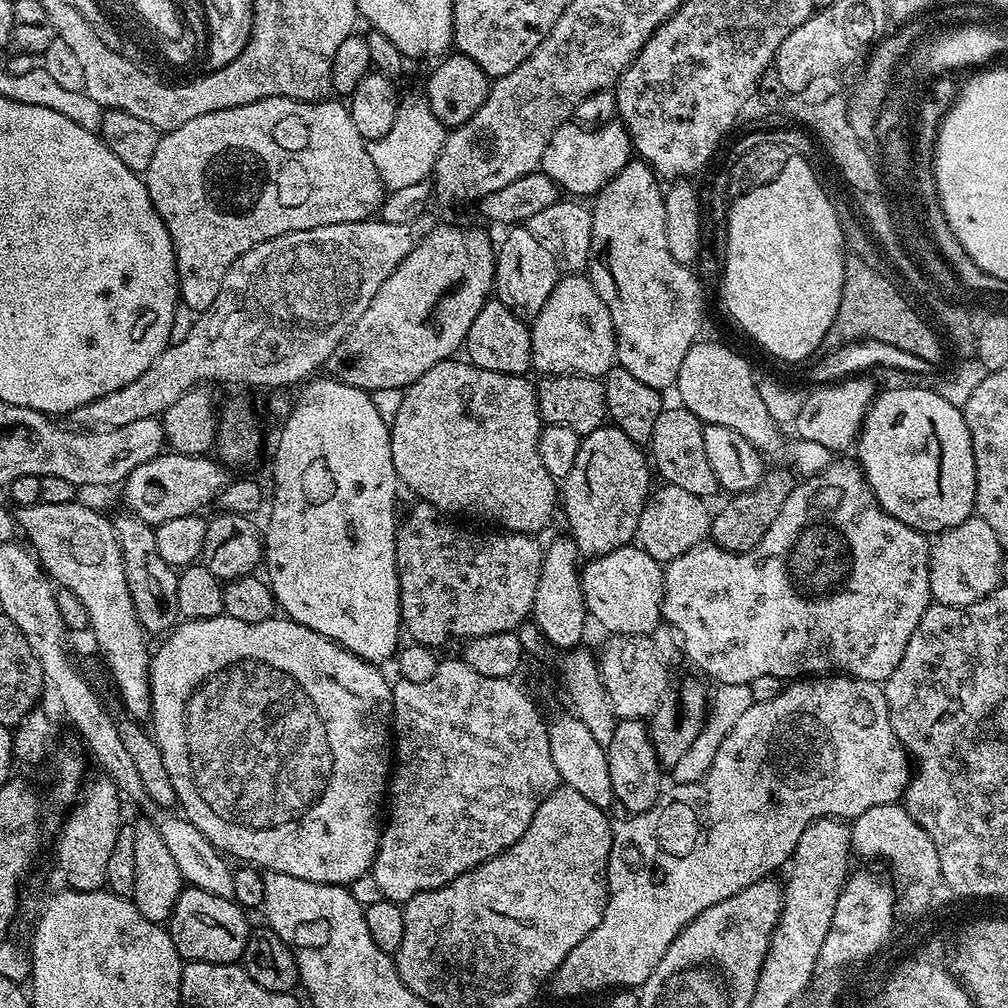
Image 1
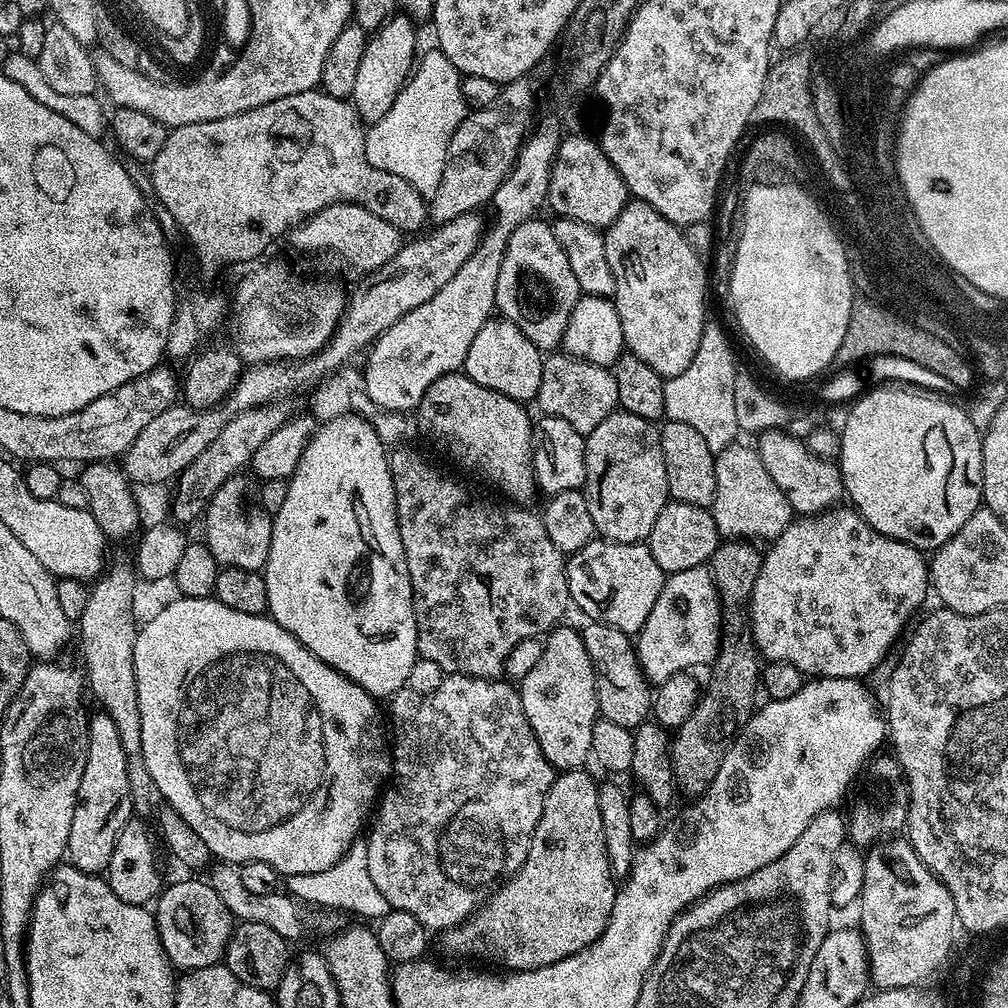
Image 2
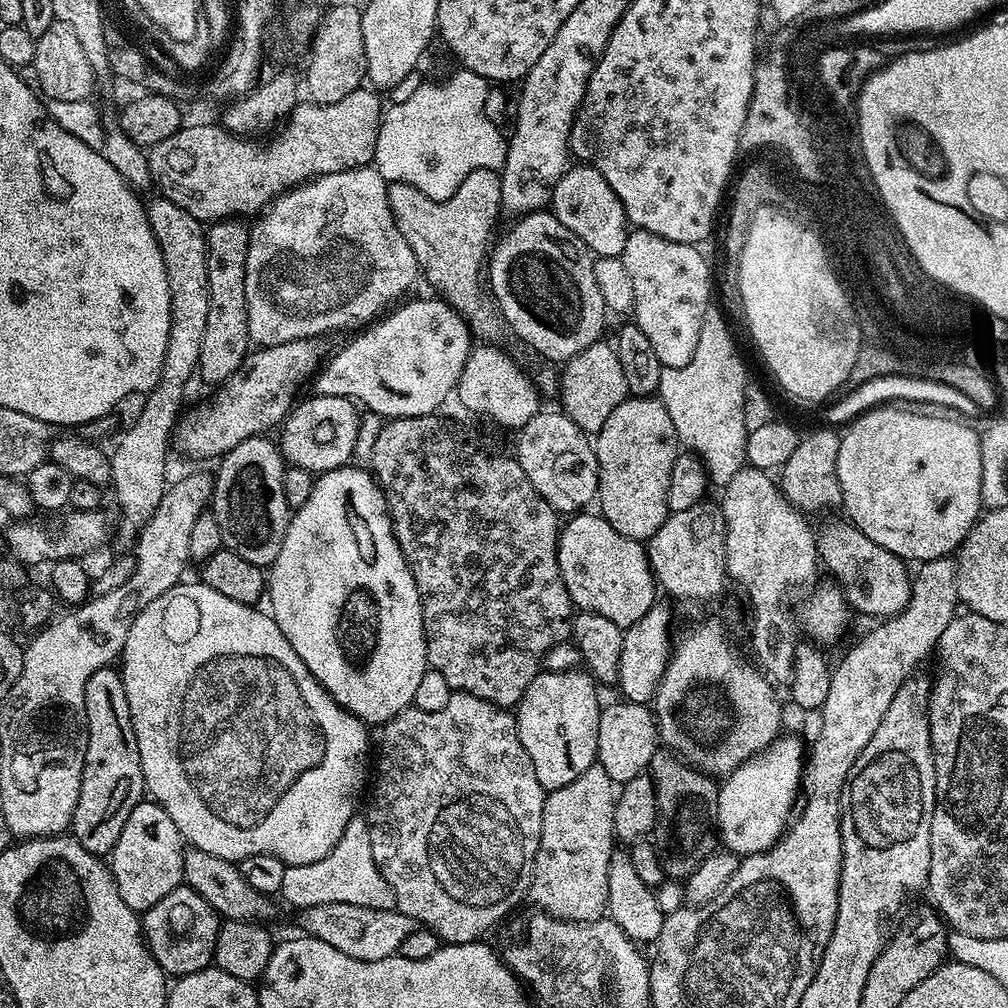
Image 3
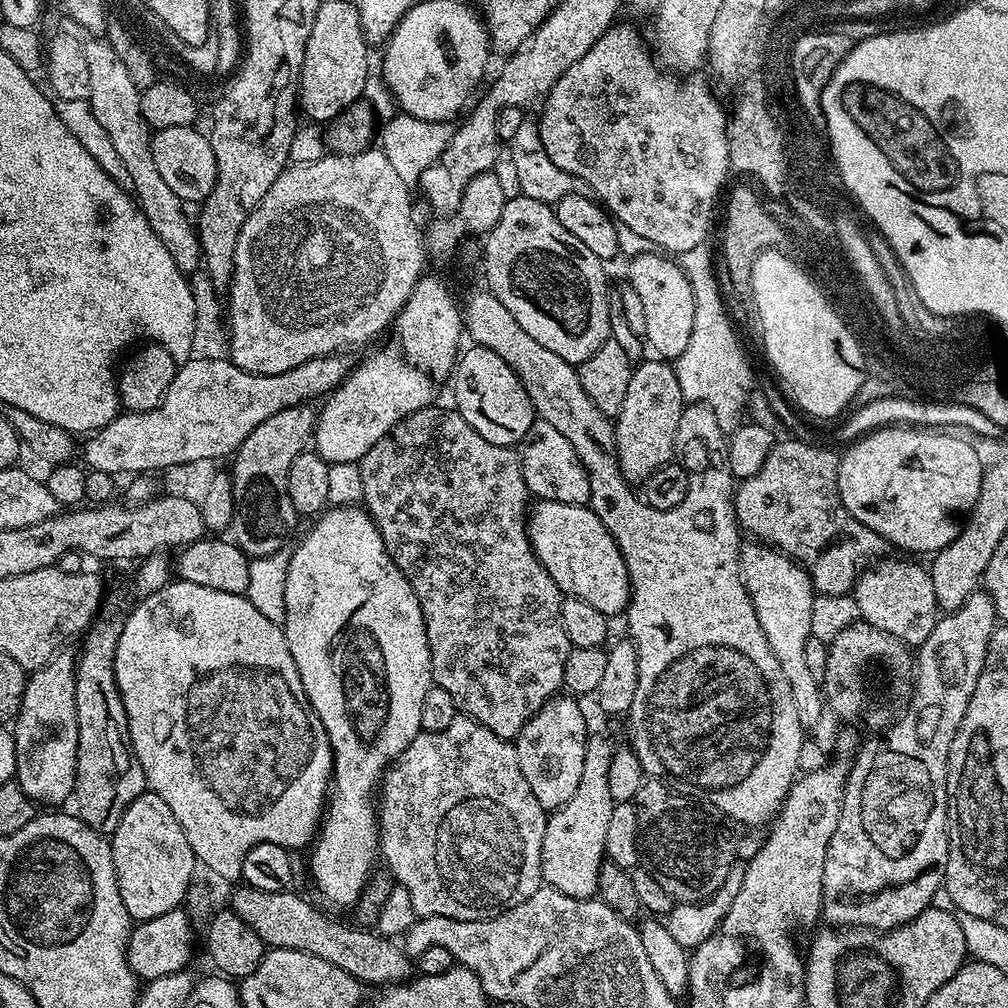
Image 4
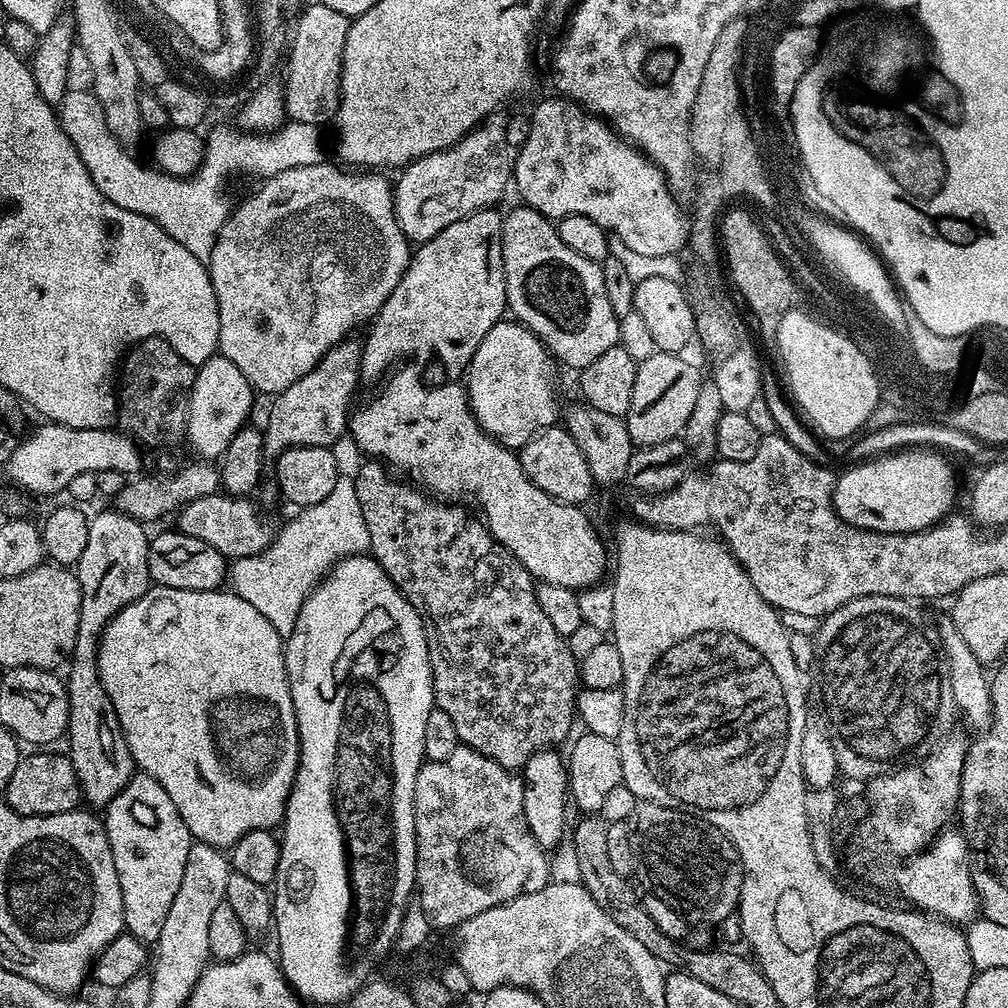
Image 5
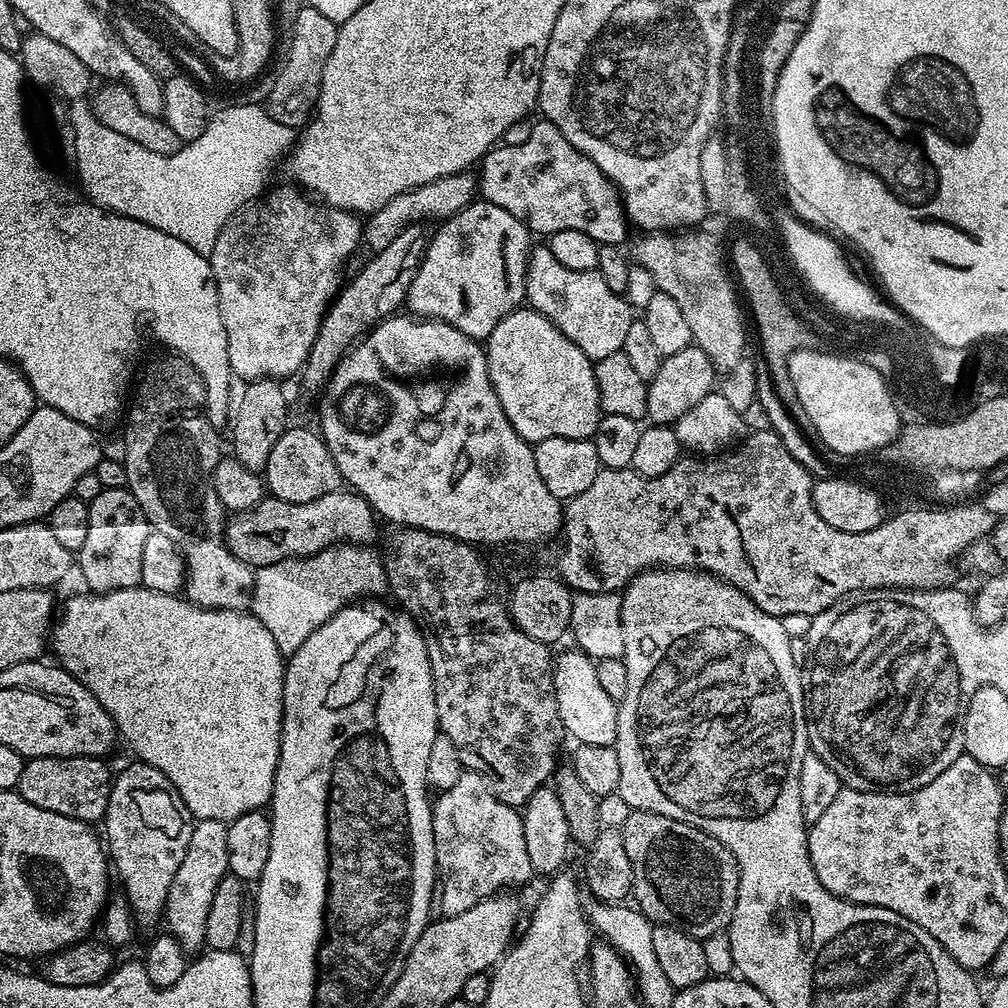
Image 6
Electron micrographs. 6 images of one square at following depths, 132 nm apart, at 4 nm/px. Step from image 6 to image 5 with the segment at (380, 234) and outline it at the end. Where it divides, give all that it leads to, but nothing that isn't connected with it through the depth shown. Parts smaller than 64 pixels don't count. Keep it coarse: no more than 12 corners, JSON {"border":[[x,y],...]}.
{"border":[[493,114],[412,161],[392,201],[409,242],[499,205],[517,149]]}

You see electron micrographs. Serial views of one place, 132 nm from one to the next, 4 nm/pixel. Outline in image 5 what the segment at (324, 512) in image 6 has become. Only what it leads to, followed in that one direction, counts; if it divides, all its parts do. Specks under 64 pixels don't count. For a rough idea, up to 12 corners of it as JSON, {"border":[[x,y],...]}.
{"border":[[243,496],[194,498],[179,531],[237,560],[274,527]]}

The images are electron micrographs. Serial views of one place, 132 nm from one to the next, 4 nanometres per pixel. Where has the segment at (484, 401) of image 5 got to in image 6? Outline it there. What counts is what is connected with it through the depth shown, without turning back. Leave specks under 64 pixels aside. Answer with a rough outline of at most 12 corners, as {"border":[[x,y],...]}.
{"border":[[517,307],[484,357],[523,440],[586,440],[602,413],[594,362]]}

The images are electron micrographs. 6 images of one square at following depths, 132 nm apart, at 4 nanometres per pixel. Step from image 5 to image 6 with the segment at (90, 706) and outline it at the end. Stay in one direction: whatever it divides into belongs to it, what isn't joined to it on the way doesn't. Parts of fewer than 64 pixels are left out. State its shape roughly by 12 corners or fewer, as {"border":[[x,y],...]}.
{"border":[[127,487],[87,501],[89,593],[141,587],[150,531]]}

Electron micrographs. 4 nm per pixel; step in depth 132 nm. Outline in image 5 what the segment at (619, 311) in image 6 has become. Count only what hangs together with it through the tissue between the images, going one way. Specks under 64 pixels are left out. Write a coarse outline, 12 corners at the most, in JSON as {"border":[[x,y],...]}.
{"border":[[504,216],[507,311],[563,367],[620,342],[600,264]]}

